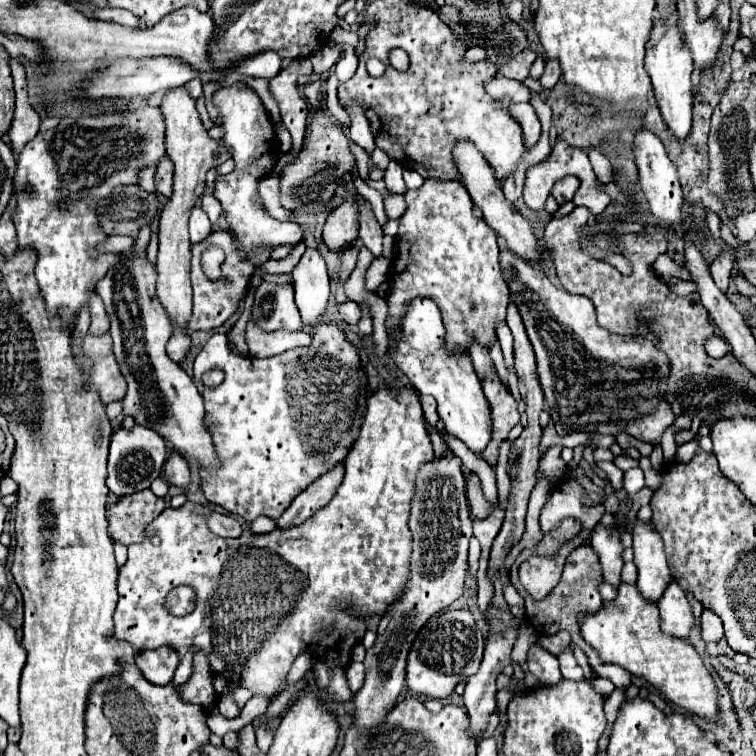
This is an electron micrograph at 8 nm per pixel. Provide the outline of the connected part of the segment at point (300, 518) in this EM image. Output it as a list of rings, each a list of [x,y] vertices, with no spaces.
[[[338,465],[338,467],[334,467],[334,471],[322,475],[318,481],[314,481],[306,491],[302,491],[302,495],[298,495],[292,501],[288,511],[282,513],[282,517],[276,521],[276,527],[288,529],[294,525],[302,525],[316,511],[326,507],[332,501],[334,491],[342,483],[342,477],[344,477],[344,465]]]

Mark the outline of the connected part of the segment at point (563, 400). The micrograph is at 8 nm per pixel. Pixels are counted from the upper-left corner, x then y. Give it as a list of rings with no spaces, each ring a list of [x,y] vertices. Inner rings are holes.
[[[512,251],[500,253],[500,267],[502,275],[512,291],[512,297],[518,305],[518,311],[524,319],[526,333],[534,345],[536,361],[538,361],[538,375],[540,385],[544,389],[544,397],[548,399],[550,417],[554,421],[554,429],[560,437],[570,433],[602,433],[602,435],[616,435],[628,433],[640,441],[646,441],[654,447],[650,453],[652,467],[660,470],[662,467],[662,449],[660,437],[662,433],[676,421],[676,415],[666,401],[668,393],[668,375],[670,375],[670,361],[664,351],[660,351],[650,339],[646,337],[632,337],[632,335],[614,335],[604,331],[596,321],[596,309],[588,297],[570,295],[568,291],[556,289],[550,279],[542,273],[542,269],[518,259]]]

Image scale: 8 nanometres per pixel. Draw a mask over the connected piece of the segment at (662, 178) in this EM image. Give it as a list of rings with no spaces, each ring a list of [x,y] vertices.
[[[646,129],[638,131],[638,137],[634,139],[634,155],[636,155],[638,173],[640,173],[638,183],[644,191],[644,197],[648,199],[652,215],[660,221],[678,223],[678,219],[682,217],[682,189],[676,175],[676,167],[672,165],[660,137],[656,137],[652,131],[646,131]]]

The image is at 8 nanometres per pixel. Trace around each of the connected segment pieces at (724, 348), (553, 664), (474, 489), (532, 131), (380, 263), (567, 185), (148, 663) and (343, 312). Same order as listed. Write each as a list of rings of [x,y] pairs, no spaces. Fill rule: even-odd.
[[[714,334],[706,340],[705,350],[709,356],[718,359],[730,351],[730,346],[723,338]]]
[[[532,645],[528,651],[528,671],[534,673],[540,679],[540,683],[548,687],[556,685],[562,679],[556,657],[538,645]]]
[[[476,473],[468,475],[468,503],[470,503],[472,519],[476,519],[476,521],[486,519],[492,513],[492,505],[486,501],[480,479],[476,477]]]
[[[512,103],[510,113],[522,127],[524,145],[534,147],[540,139],[540,121],[538,121],[536,111],[532,109],[532,105],[530,103]]]
[[[376,257],[366,271],[366,289],[374,293],[390,277],[392,277],[392,261],[384,257]]]
[[[566,175],[566,177],[562,177],[562,179],[558,179],[554,183],[552,197],[558,201],[558,205],[568,203],[568,201],[572,201],[572,197],[574,197],[578,187],[580,187],[580,179],[574,177],[574,175]]]
[[[170,645],[138,651],[134,655],[134,661],[136,661],[136,667],[142,671],[142,675],[154,685],[166,685],[168,681],[172,681],[174,671],[180,665],[178,653]]]
[[[346,301],[342,305],[338,305],[338,311],[340,311],[340,319],[348,325],[358,325],[360,321],[360,307],[354,303],[354,301]]]

